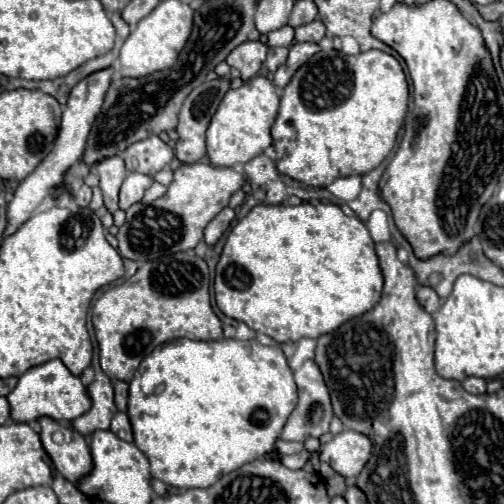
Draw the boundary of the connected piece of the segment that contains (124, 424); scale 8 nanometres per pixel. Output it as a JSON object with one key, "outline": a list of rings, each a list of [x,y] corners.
{"outline":[[[116,412],[114,418],[112,418],[112,424],[110,424],[110,430],[120,436],[122,440],[128,440],[132,442],[132,426],[130,426],[130,420],[124,412]]]}

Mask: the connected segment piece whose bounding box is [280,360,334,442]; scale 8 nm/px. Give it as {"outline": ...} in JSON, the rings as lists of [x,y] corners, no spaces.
{"outline":[[[308,360],[294,372],[298,386],[298,404],[290,414],[280,438],[304,442],[310,436],[322,436],[328,432],[332,420],[332,406],[328,388],[314,360]]]}

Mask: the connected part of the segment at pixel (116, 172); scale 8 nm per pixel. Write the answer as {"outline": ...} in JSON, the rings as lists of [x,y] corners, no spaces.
{"outline":[[[116,154],[116,156],[110,156],[110,158],[104,158],[104,160],[96,162],[94,170],[100,176],[100,188],[102,188],[102,194],[104,194],[104,204],[114,214],[118,210],[120,186],[124,182],[126,174],[128,174],[128,170],[124,166],[124,160]]]}

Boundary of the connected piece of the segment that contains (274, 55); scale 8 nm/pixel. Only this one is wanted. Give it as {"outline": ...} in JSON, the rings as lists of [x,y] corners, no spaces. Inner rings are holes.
{"outline":[[[268,48],[268,58],[266,58],[266,66],[270,72],[276,72],[278,66],[282,66],[288,58],[288,48]]]}

